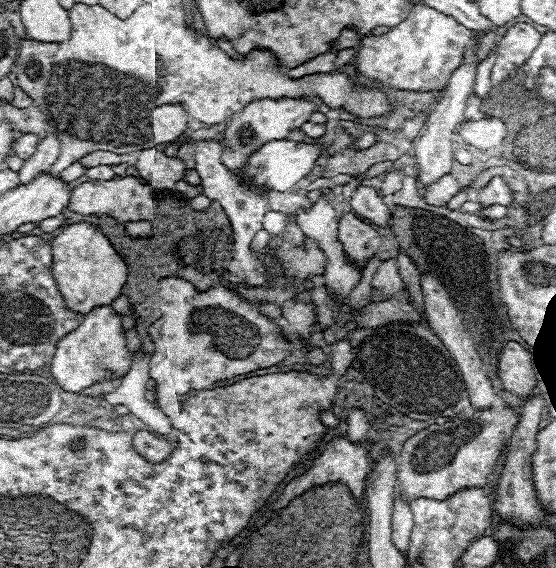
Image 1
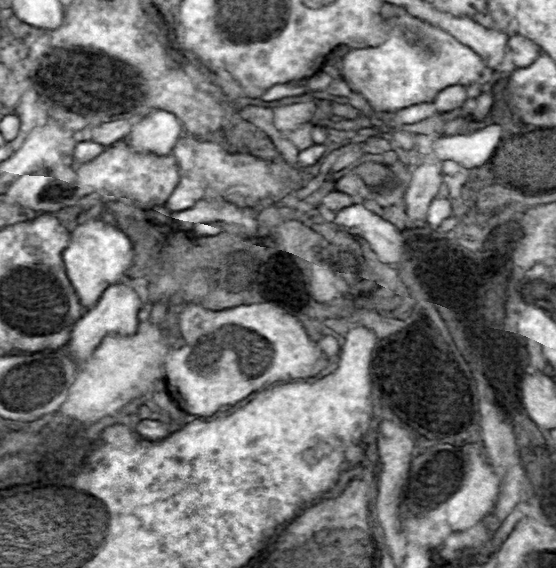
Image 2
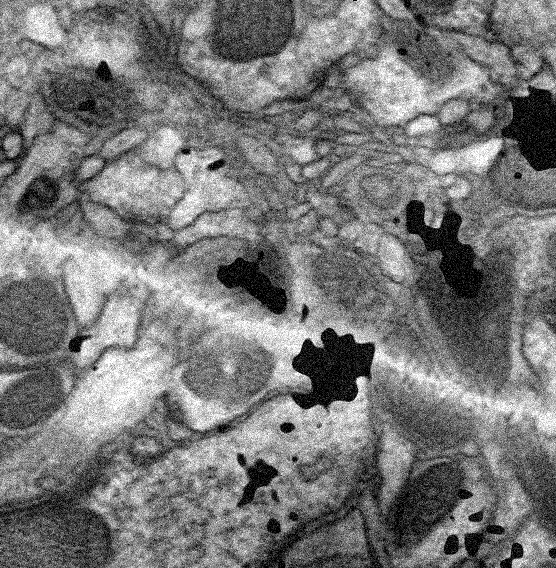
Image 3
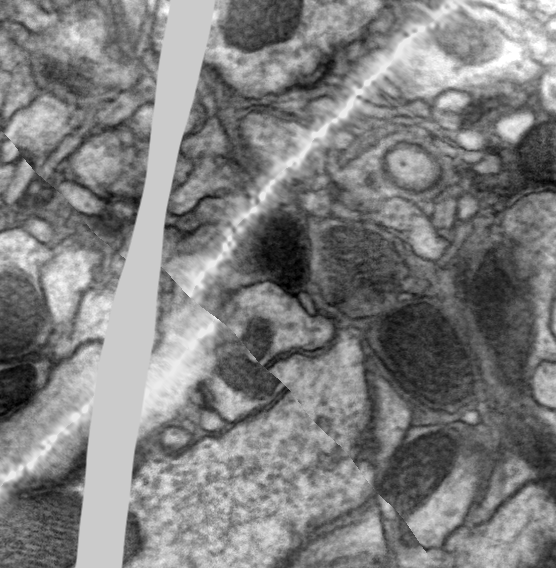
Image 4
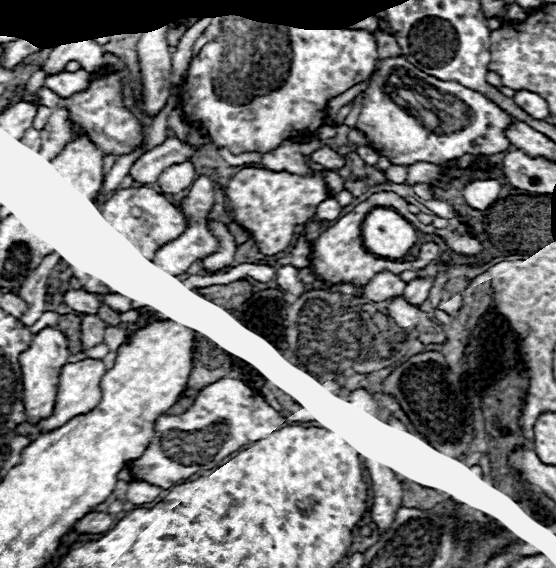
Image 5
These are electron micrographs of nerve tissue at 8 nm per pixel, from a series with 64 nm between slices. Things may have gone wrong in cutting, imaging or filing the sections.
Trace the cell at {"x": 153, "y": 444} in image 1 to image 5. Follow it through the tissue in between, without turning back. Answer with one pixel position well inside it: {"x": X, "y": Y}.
{"x": 97, "y": 523}

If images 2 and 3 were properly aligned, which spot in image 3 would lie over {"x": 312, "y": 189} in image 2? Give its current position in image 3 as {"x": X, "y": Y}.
{"x": 315, "y": 203}

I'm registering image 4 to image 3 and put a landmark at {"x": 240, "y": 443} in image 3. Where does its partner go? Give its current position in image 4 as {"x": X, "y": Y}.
{"x": 266, "y": 432}

